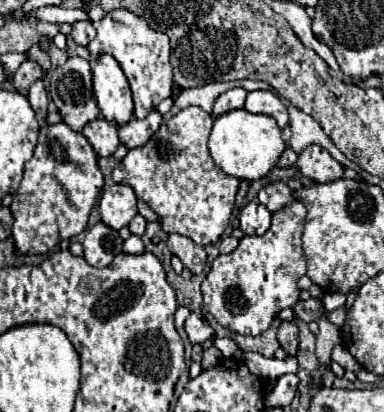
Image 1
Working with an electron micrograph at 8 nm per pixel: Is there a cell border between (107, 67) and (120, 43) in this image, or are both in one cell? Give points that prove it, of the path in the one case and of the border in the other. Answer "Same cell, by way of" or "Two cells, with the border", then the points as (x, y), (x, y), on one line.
Two cells, with the border (95, 59), (104, 54), (109, 54), (119, 63), (131, 88), (134, 101), (134, 118)

